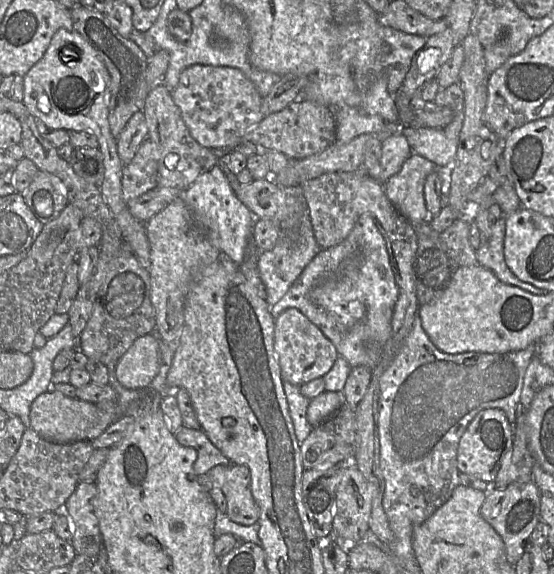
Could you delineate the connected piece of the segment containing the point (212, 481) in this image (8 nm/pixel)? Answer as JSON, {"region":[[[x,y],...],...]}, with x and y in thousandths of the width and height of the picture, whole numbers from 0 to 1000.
{"region":[[[415,807],[383,815],[372,829],[357,829],[374,852],[394,848],[408,868],[410,899],[424,911],[451,916],[468,908],[469,889],[453,854],[446,812]]]}

